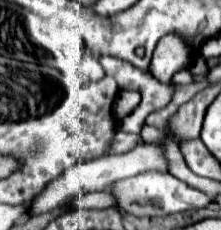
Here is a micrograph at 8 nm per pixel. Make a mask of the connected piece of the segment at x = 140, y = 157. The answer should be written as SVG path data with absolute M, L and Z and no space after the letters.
M140 142L136 148L132 148L130 152L124 154L108 154L108 156L100 156L96 160L88 160L88 162L80 162L74 168L68 168L62 178L58 178L56 182L50 182L34 200L32 200L32 210L30 214L42 214L54 208L64 208L66 204L72 202L72 198L80 192L96 192L96 190L108 190L108 186L112 186L118 180L148 172L148 170L158 170L158 172L168 172L168 162L164 158L164 146L162 144L150 144L150 142Z

